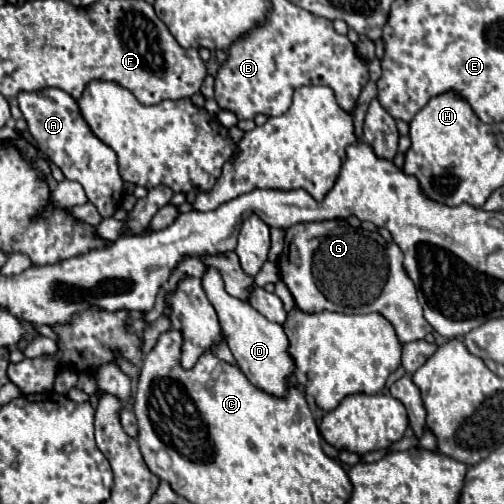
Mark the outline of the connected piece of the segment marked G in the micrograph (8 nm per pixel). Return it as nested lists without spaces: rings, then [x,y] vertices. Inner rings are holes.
[[[346,220],[296,224],[288,228],[278,270],[296,306],[304,312],[378,312],[394,326],[400,344],[424,340],[432,332],[432,326],[422,316],[416,286],[402,266],[402,250],[396,244],[388,244],[380,234],[352,228]]]

